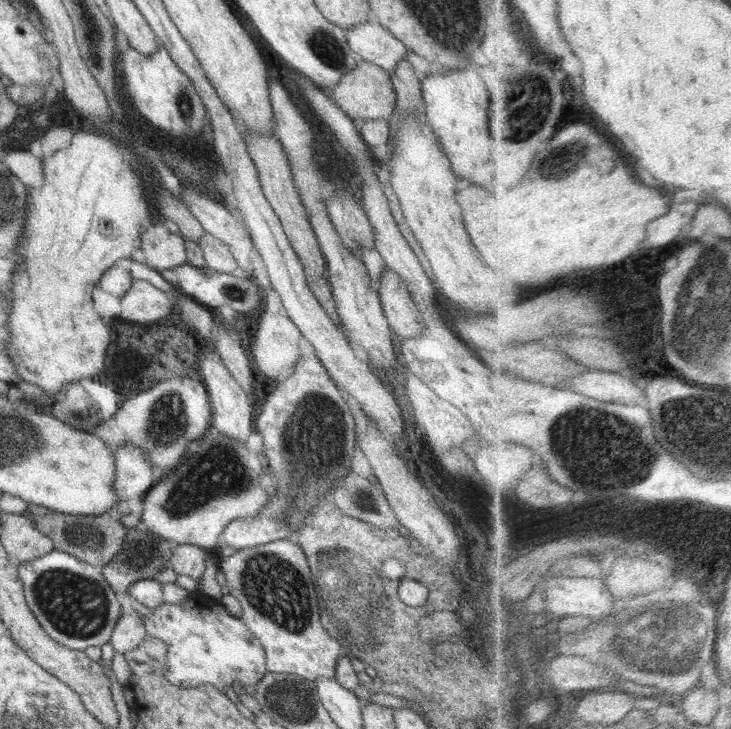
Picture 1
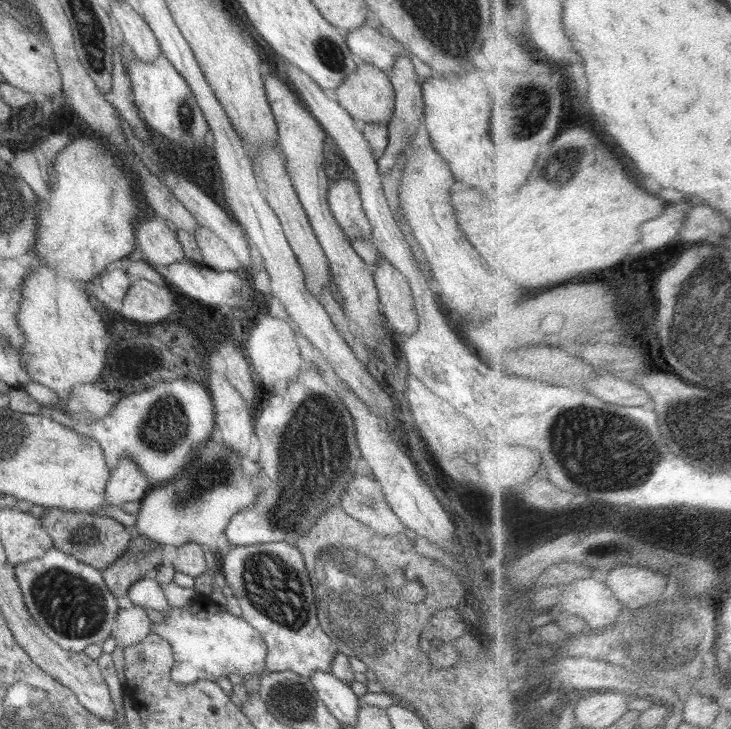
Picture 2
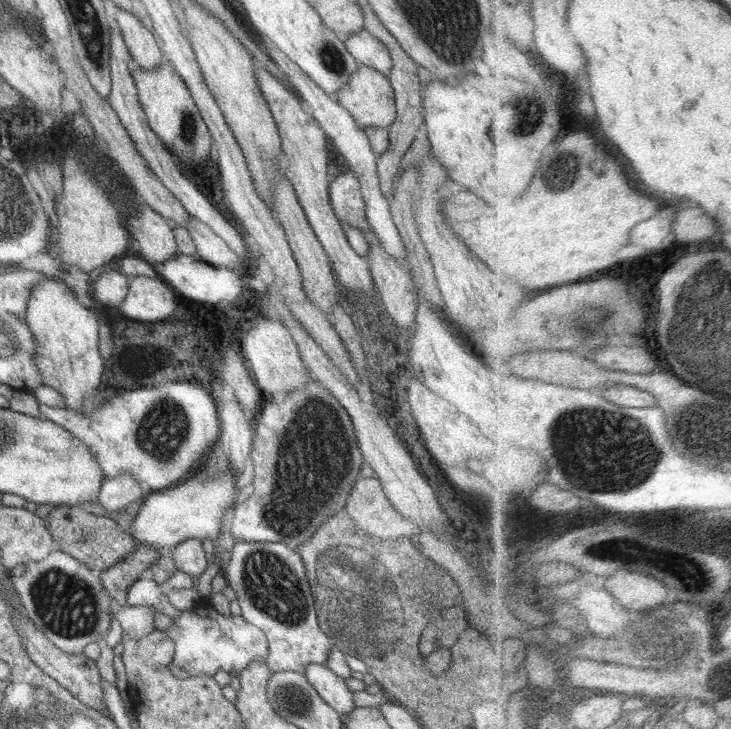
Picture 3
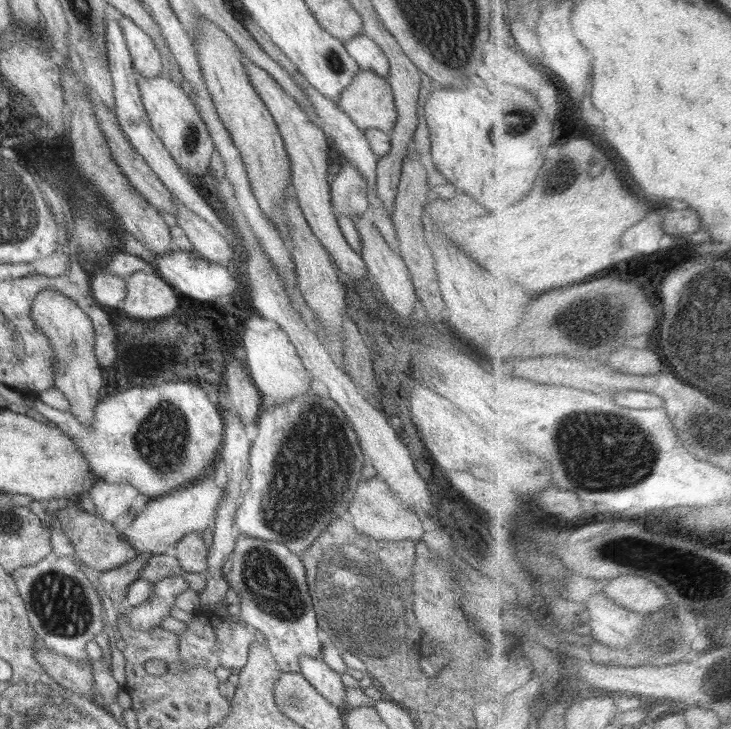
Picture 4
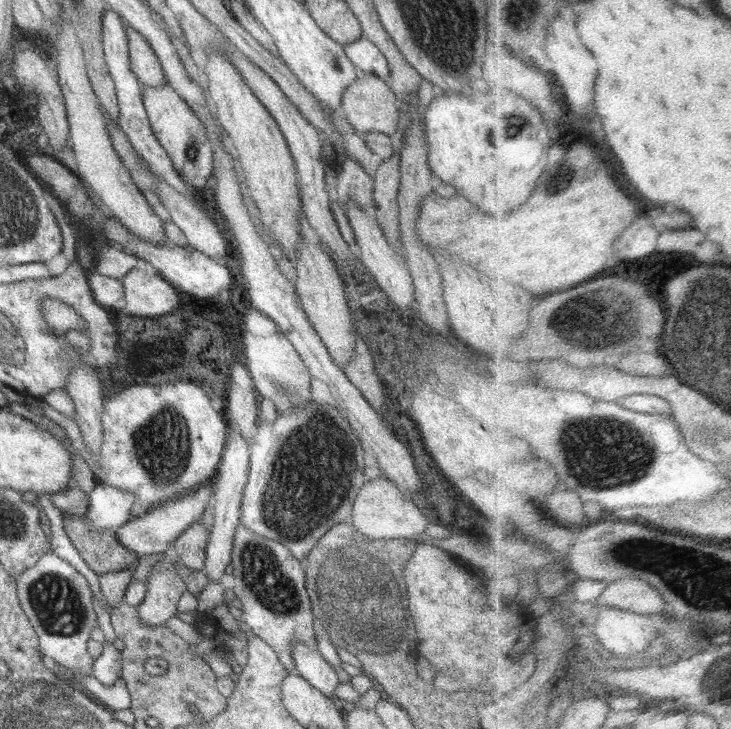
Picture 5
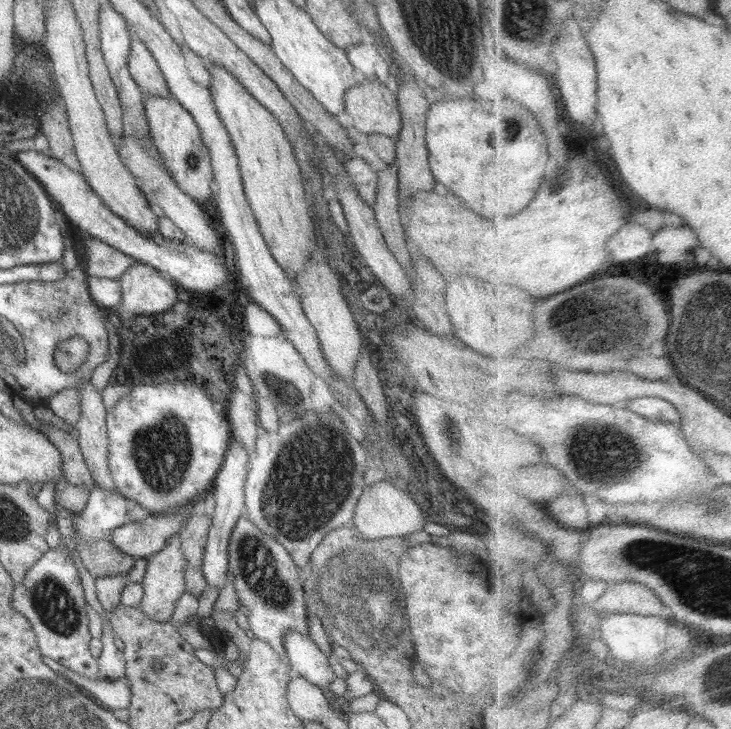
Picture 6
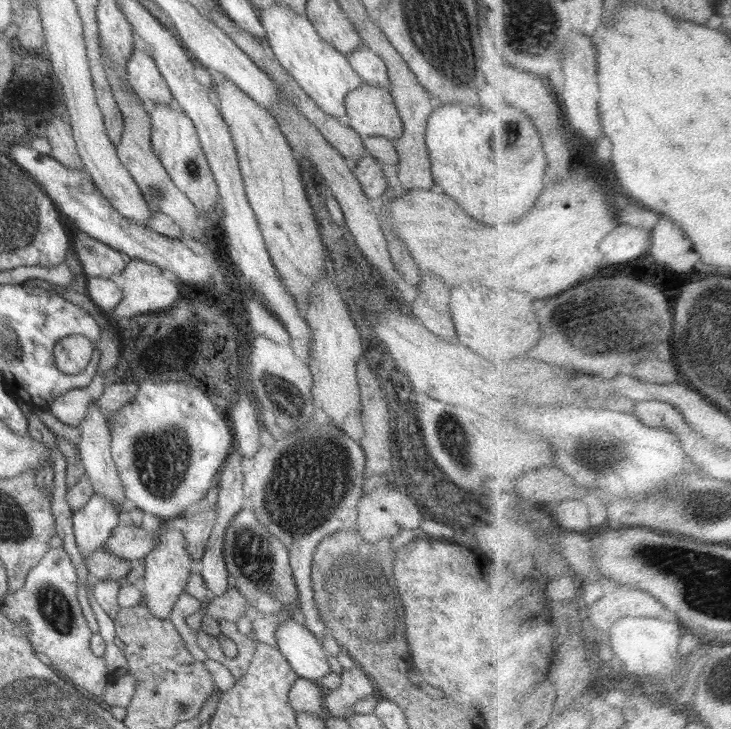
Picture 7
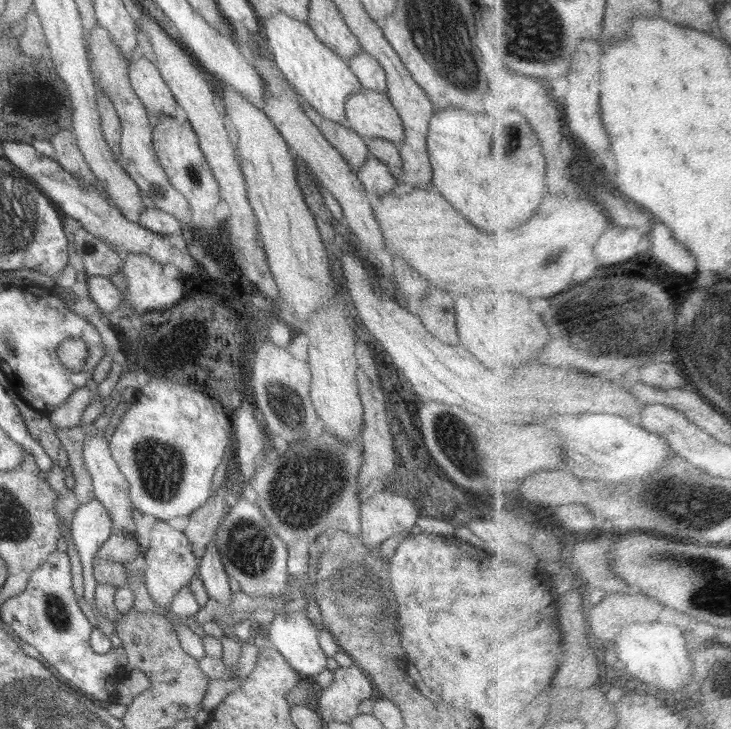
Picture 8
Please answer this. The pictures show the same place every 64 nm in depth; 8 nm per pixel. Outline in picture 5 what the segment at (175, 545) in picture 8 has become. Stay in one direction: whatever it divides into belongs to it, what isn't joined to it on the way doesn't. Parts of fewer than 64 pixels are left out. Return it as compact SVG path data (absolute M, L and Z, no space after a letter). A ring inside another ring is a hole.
M165 554L153 567L146 579L146 596L137 606L142 622L150 626L164 625L166 620L175 616L177 604L187 591L186 583L176 572L178 556Z

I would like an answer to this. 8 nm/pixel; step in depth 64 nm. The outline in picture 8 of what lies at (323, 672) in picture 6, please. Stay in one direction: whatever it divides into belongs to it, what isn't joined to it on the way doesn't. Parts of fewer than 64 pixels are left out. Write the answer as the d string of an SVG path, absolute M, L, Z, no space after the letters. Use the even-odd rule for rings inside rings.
M306 609L290 612L279 611L269 626L269 641L298 675L311 678L327 669L328 657L319 646L319 630L308 617Z

